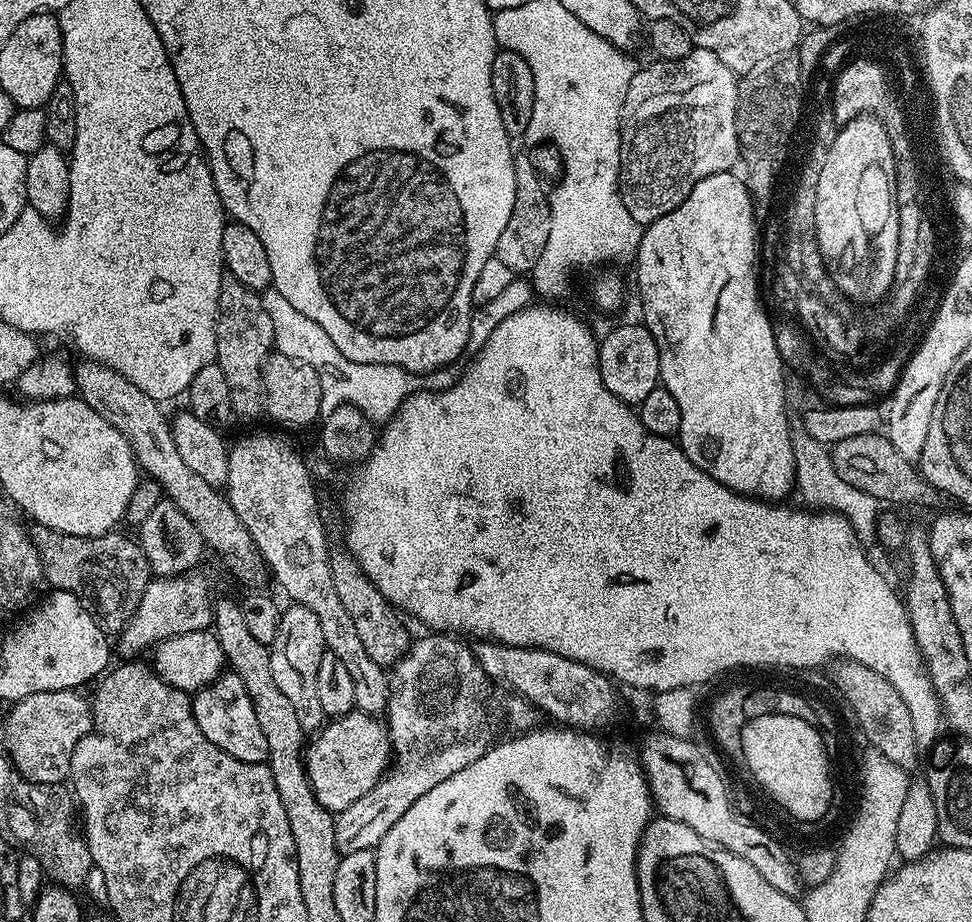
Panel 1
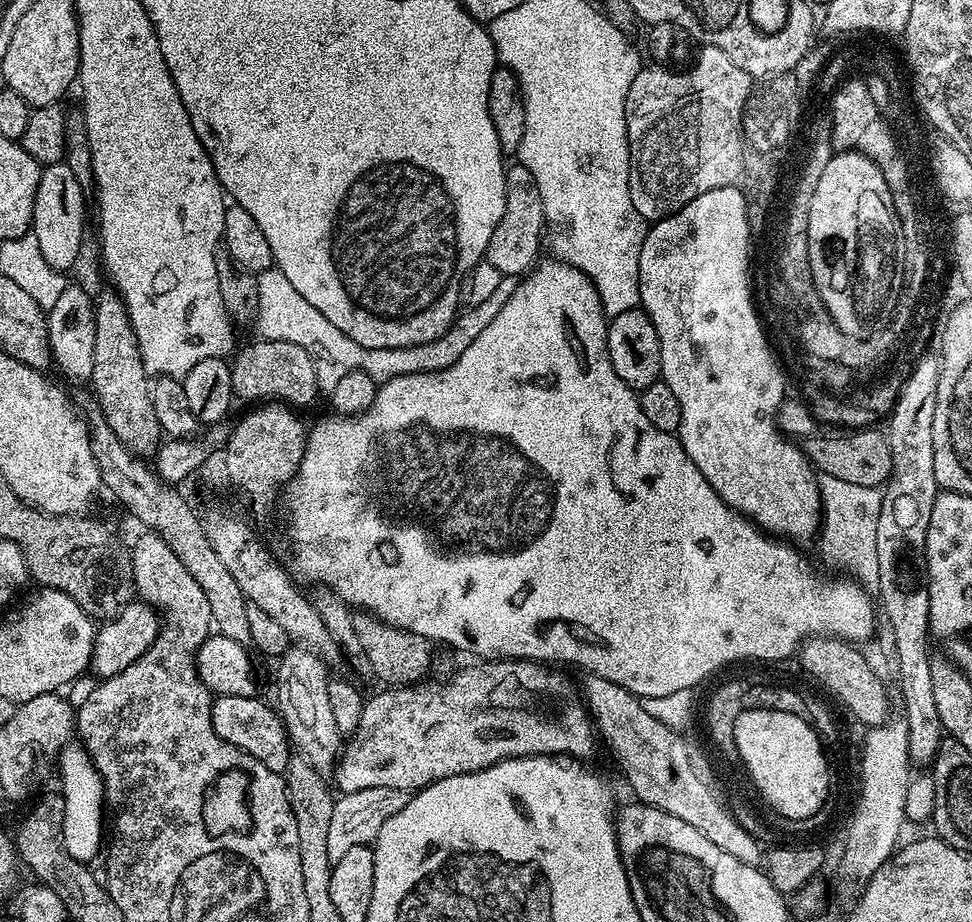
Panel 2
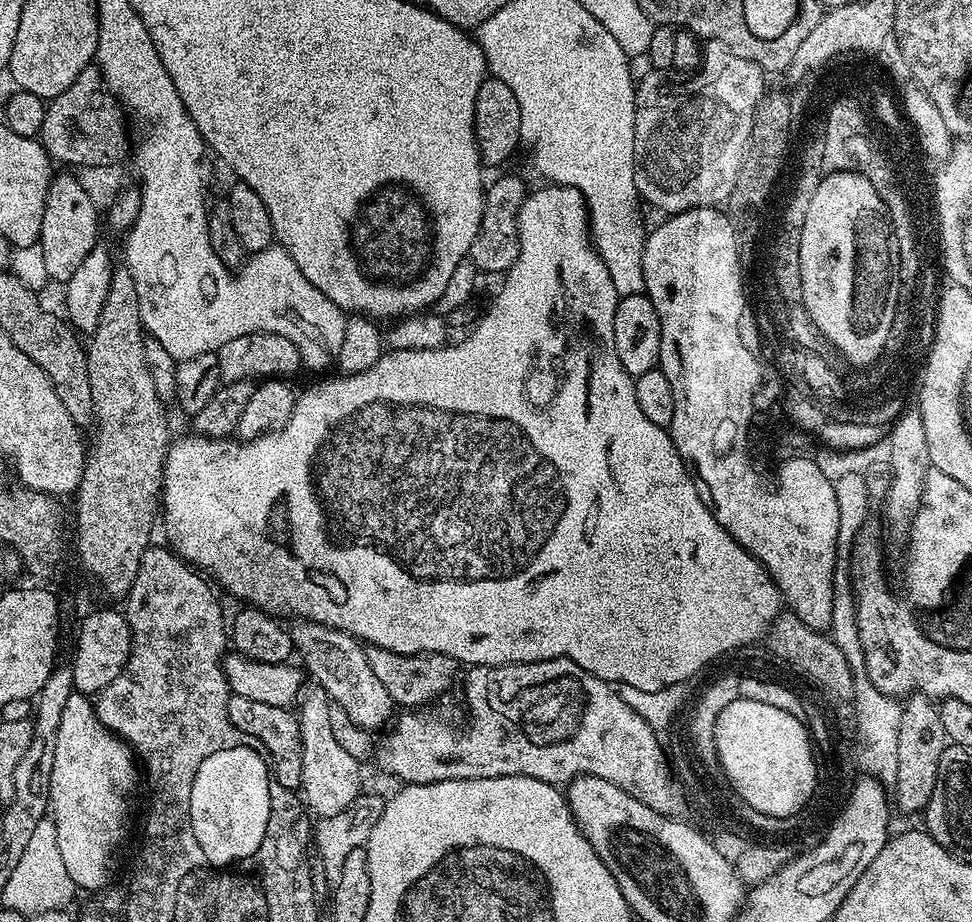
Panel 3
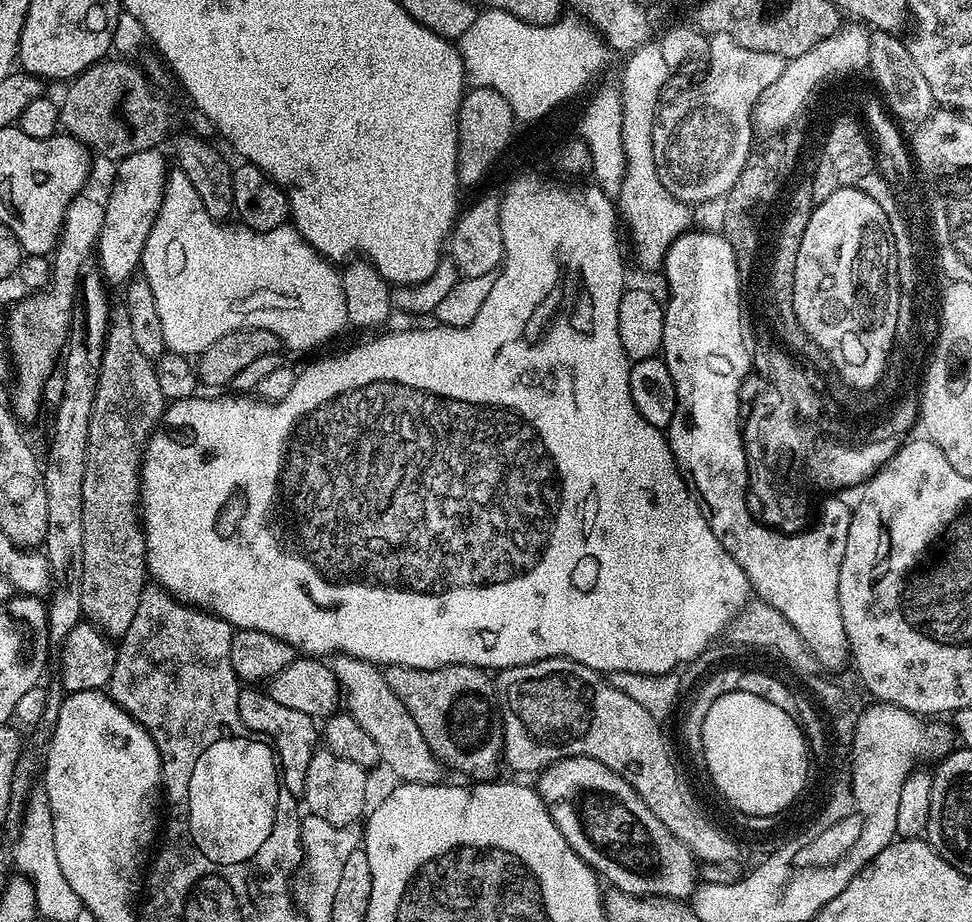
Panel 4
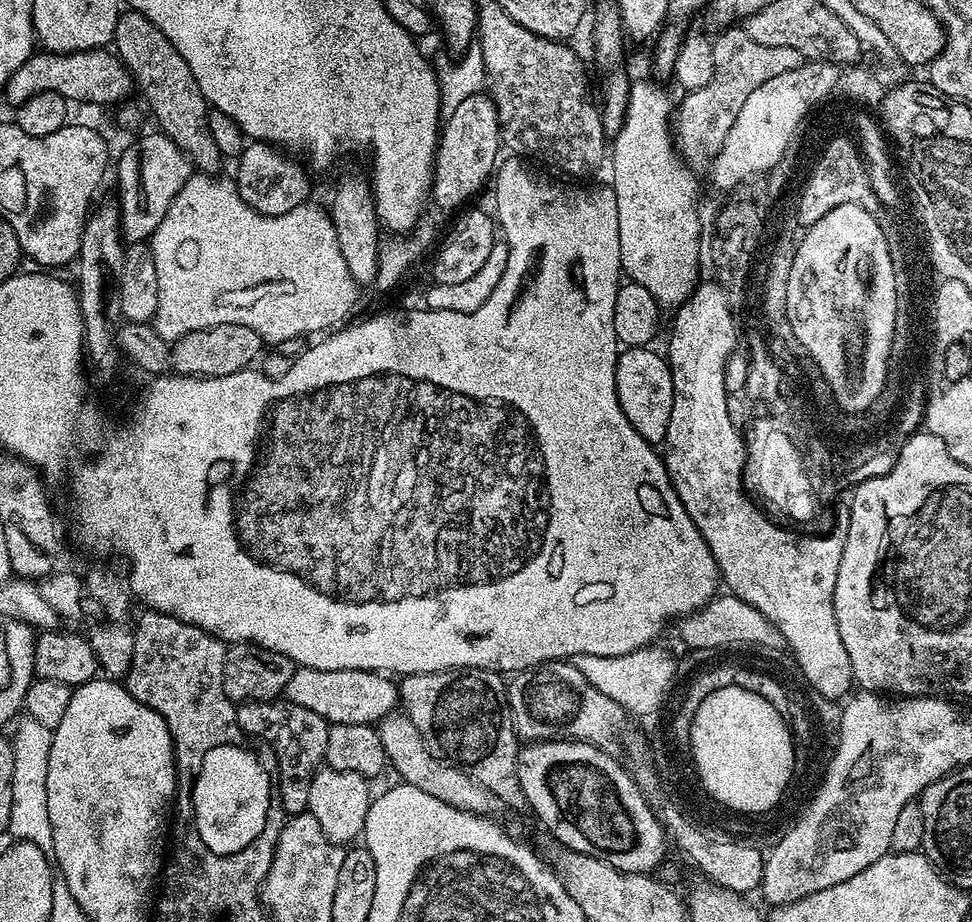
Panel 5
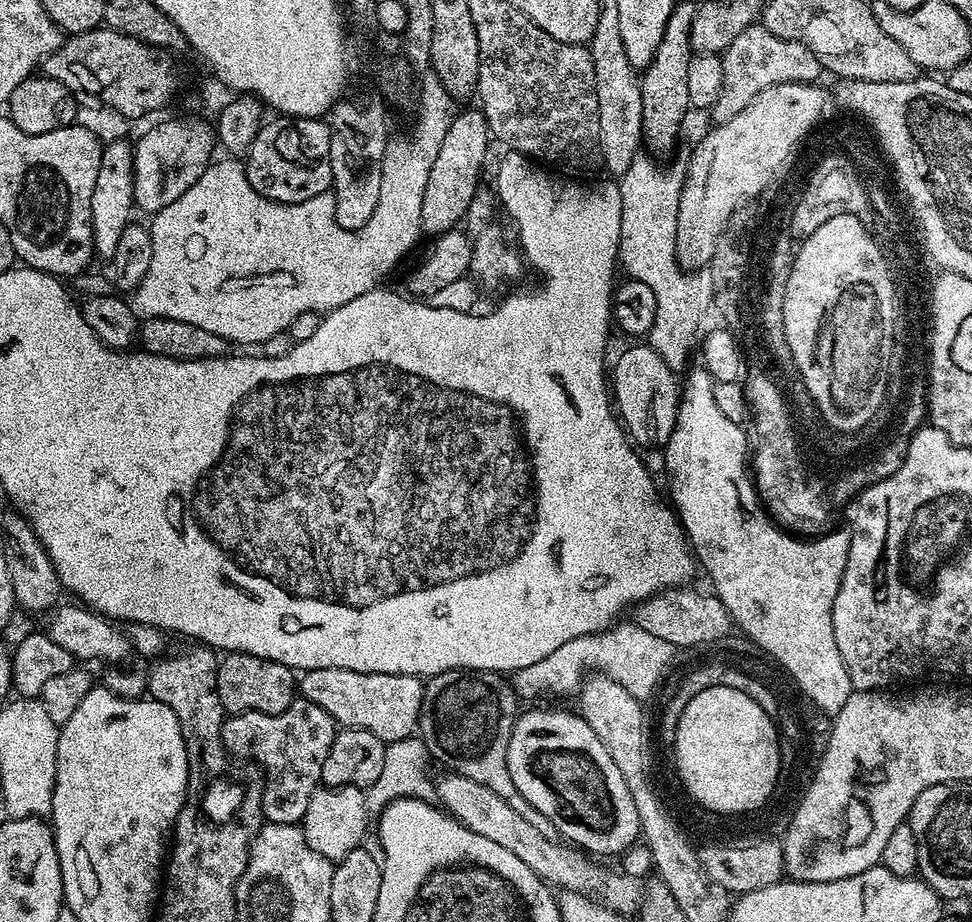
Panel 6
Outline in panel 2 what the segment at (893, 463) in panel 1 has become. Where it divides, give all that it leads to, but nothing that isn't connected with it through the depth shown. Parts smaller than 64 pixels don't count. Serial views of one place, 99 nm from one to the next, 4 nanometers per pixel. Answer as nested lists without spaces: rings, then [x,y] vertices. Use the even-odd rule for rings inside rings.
[[[875,427],[840,430],[837,436],[815,434],[803,437],[800,442],[801,452],[807,457],[815,471],[820,474],[842,478],[843,482],[879,489],[887,484],[892,474],[892,455],[888,437],[883,431],[875,432]]]

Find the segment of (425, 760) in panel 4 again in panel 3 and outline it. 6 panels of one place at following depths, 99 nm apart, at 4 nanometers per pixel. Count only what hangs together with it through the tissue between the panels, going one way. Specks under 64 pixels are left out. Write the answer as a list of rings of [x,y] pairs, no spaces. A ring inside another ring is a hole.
[[[297,619],[293,624],[296,625],[291,625],[290,628],[292,647],[298,656],[301,656],[299,659],[310,673],[311,679],[313,676],[316,679],[313,681],[324,689],[329,701],[342,706],[342,710],[346,710],[346,714],[350,714],[350,718],[354,718],[358,726],[369,730],[377,730],[376,728],[380,727],[383,729],[393,719],[394,705],[378,674],[370,670],[370,662],[364,653],[365,645],[349,632],[313,620]]]

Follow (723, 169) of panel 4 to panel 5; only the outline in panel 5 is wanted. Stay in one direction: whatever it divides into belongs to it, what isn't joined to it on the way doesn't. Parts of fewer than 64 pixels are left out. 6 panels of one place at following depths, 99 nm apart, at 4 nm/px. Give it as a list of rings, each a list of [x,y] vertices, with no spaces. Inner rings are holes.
[[[728,26],[721,32],[724,33],[714,40],[714,78],[710,78],[706,86],[687,93],[674,112],[674,143],[680,156],[705,165],[719,155],[730,128],[734,126],[734,118],[738,118],[738,110],[742,110],[750,93],[758,90],[762,82],[786,74],[786,70],[794,70],[802,62],[798,50],[790,50],[790,46],[762,46],[754,42],[743,27]]]

